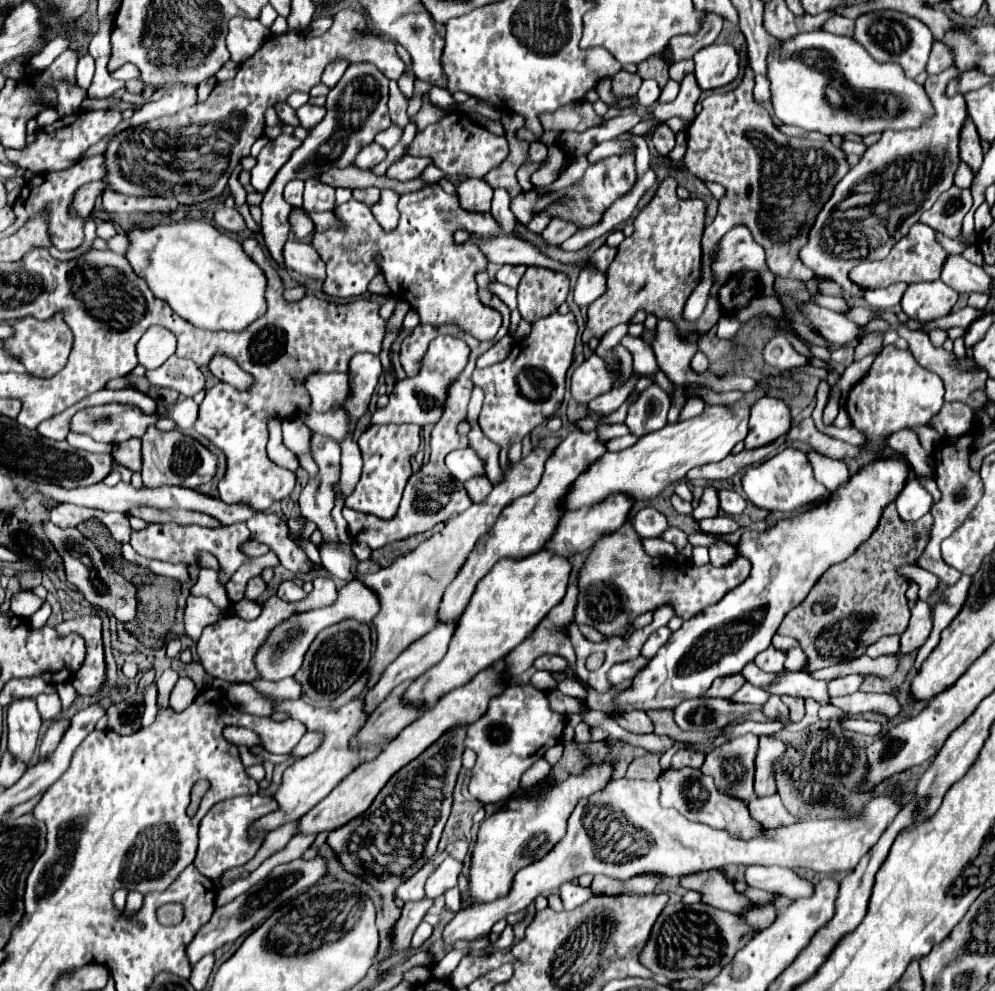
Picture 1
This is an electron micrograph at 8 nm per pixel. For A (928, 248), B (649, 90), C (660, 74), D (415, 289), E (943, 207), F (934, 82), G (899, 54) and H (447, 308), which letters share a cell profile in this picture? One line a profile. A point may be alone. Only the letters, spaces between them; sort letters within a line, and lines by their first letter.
A
B
C
D H
E
F
G

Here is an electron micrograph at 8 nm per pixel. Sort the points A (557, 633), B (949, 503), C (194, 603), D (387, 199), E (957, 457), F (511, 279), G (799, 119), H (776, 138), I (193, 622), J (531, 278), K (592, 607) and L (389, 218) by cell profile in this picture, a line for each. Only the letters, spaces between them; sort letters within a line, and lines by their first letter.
A
B E
C I
D L
F
G
H
J
K

